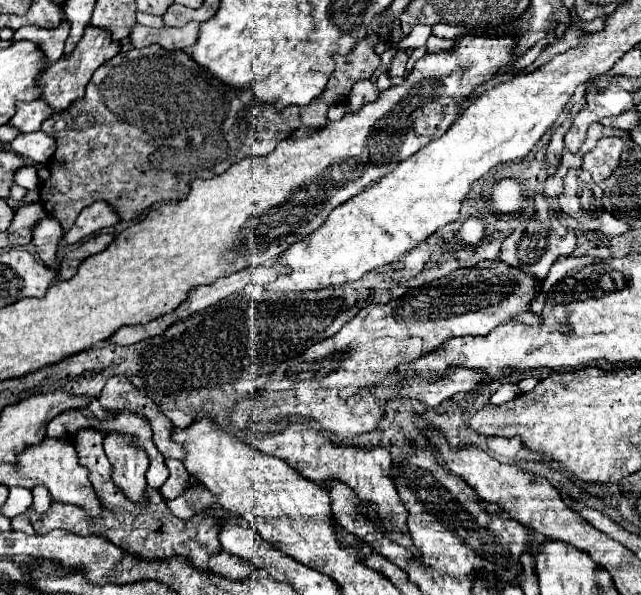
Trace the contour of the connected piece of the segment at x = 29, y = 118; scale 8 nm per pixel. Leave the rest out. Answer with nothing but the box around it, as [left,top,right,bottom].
[8,99,54,133]

